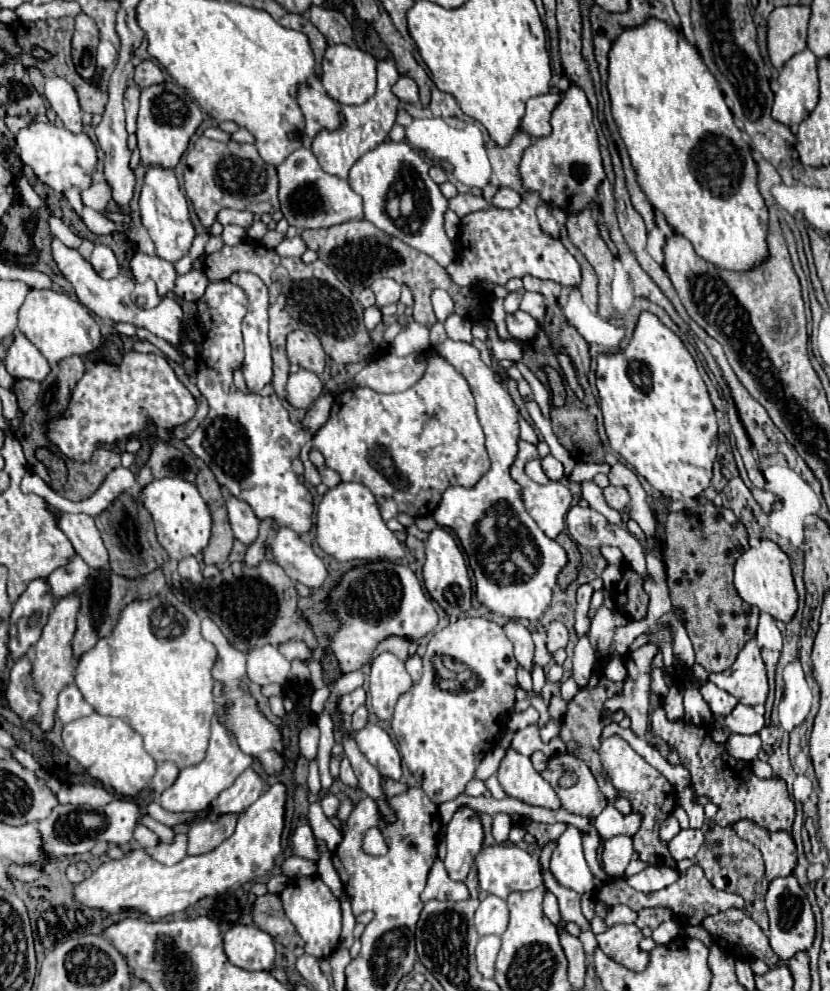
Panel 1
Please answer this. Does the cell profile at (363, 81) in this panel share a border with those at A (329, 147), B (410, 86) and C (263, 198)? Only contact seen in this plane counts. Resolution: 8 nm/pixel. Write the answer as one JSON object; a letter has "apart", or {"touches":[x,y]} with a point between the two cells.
{"A":{"touches":[372,95]},"B":"apart","C":"apart"}

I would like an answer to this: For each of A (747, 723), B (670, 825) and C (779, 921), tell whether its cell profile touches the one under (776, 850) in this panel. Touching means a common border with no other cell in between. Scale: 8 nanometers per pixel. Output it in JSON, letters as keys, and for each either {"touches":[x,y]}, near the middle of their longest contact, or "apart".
{"A":"apart","B":"apart","C":{"touches":[780,876]}}

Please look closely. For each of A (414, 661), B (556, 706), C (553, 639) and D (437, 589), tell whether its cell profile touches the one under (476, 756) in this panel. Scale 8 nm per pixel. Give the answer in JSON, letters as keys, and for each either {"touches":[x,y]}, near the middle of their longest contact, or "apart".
{"A":{"touches":[422,671]},"B":"apart","C":"apart","D":{"touches":[461,615]}}

